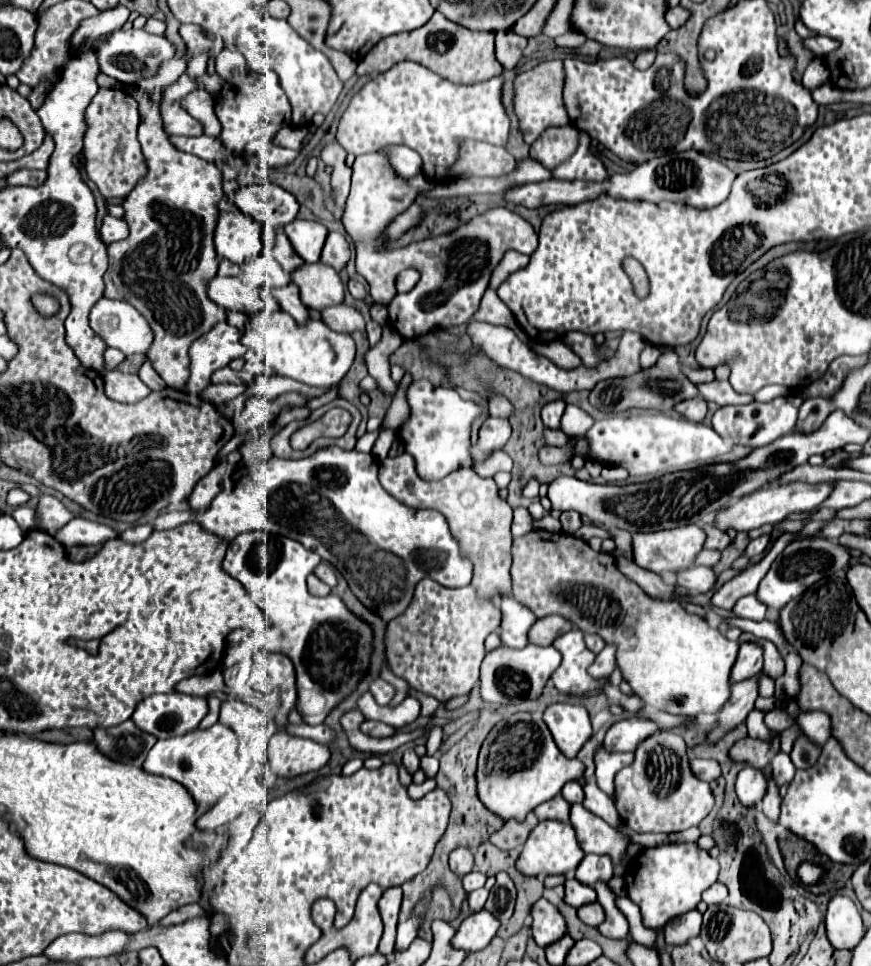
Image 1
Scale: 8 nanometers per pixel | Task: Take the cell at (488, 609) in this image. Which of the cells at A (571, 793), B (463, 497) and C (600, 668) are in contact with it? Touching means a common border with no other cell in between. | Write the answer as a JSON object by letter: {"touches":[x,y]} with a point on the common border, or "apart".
{"A":"apart","B":{"touches":[479,594]},"C":"apart"}

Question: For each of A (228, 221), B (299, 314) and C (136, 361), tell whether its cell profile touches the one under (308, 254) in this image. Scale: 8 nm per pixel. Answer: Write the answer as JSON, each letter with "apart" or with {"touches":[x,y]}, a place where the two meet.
{"A":"apart","B":"apart","C":"apart"}

